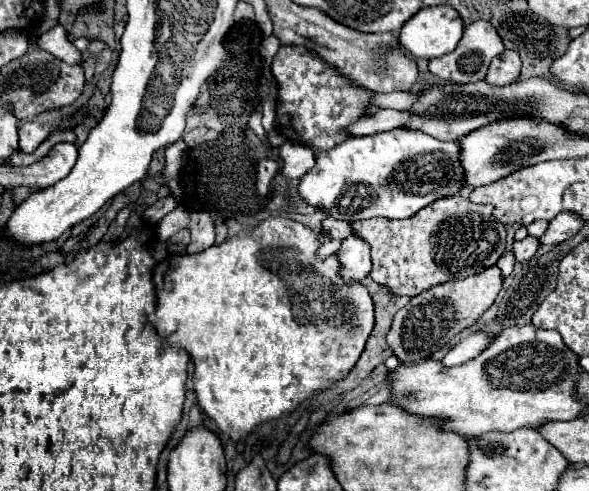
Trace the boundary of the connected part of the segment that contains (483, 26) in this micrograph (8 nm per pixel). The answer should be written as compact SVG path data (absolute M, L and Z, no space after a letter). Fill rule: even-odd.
M476 20L472 24L468 24L464 28L464 34L456 46L454 52L440 56L440 58L432 58L430 60L430 72L434 76L438 76L444 82L454 82L454 84L470 84L470 82L478 82L486 76L486 70L492 62L494 56L498 56L504 50L502 40L498 36L498 32L494 30L494 26L486 20Z

